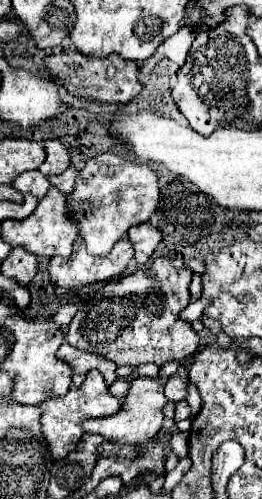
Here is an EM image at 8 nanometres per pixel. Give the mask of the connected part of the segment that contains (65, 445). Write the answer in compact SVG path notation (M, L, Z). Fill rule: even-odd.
M92 369L92 371L88 371L88 375L80 387L70 387L70 391L66 395L56 397L56 399L48 399L40 407L42 407L42 417L40 417L42 435L50 447L50 453L54 459L64 459L72 449L76 449L76 443L84 435L80 421L92 419L92 417L114 415L120 409L120 399L112 397L108 393L108 387L102 379L102 373Z

